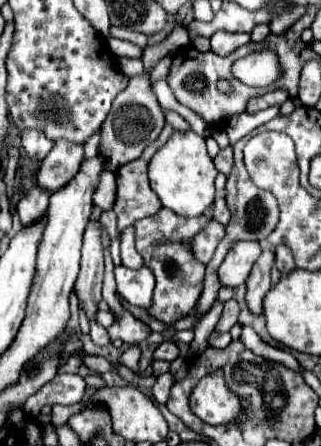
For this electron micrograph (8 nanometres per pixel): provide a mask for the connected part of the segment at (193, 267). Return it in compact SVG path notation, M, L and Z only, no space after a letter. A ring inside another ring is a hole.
M162 208L154 216L138 220L134 224L136 250L142 254L146 266L150 266L156 276L154 304L150 310L154 318L162 322L174 322L192 312L192 306L196 304L196 298L202 290L206 266L192 254L188 238L194 238L208 224L208 220L212 220L212 212L200 218L188 218L188 222L184 222L184 218L176 218L176 214Z

